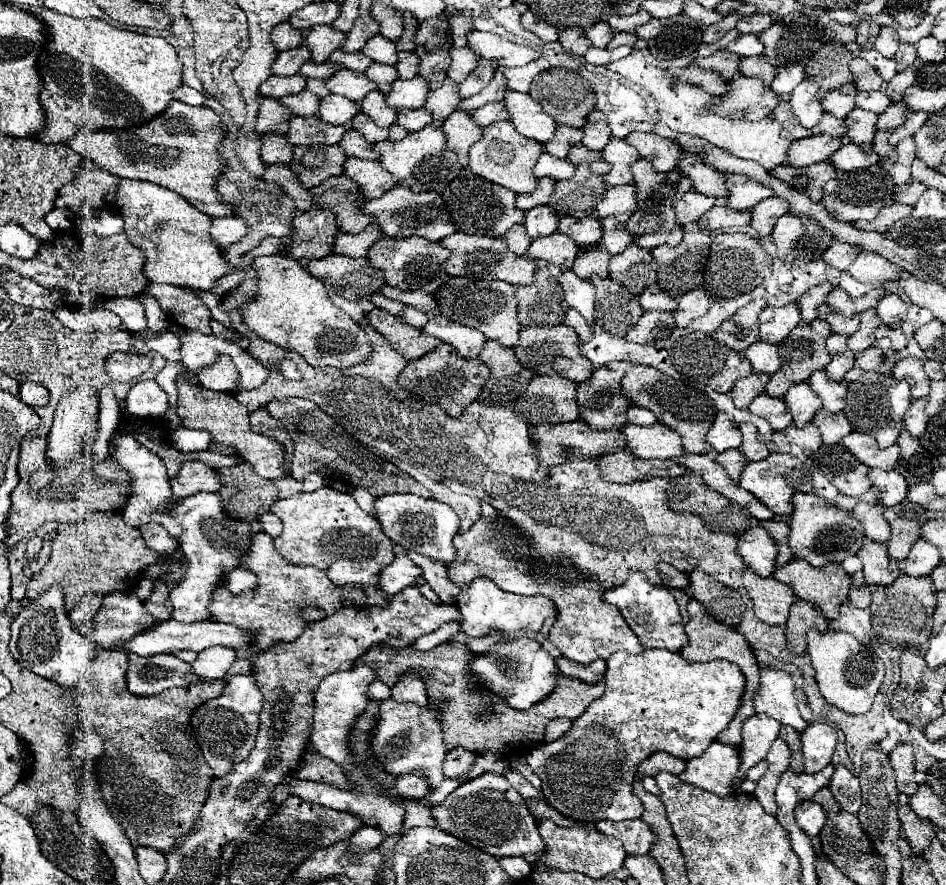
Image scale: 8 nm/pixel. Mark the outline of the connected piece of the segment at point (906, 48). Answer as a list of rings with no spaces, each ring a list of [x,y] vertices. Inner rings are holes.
[[[901,44],[899,50],[895,52],[895,62],[897,62],[897,72],[903,72],[905,68],[909,68],[913,62],[917,60],[915,56],[915,48],[909,44]]]

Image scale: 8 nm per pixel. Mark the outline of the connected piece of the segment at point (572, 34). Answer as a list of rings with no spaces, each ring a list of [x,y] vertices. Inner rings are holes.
[[[571,28],[571,30],[563,30],[559,34],[559,44],[575,56],[583,56],[587,52],[587,48],[591,46],[591,40],[587,40],[587,36],[581,28]]]

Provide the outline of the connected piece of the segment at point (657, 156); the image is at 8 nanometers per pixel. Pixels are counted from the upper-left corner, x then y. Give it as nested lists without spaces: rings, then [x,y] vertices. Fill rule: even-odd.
[[[631,132],[625,142],[633,146],[641,158],[649,160],[653,164],[655,172],[671,172],[683,154],[683,150],[669,138],[663,138],[659,134],[643,134],[643,132]]]

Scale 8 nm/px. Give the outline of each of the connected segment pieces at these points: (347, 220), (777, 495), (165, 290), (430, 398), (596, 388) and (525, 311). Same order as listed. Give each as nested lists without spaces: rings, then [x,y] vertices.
[[[345,174],[333,176],[323,182],[323,186],[311,188],[311,198],[315,208],[325,208],[335,214],[337,226],[343,228],[343,232],[357,234],[373,222],[373,216],[361,212],[363,198],[359,196],[359,188]]]
[[[771,454],[765,460],[749,462],[741,474],[739,486],[749,490],[757,500],[761,500],[775,516],[789,516],[793,512],[791,508],[791,496],[795,492],[811,492],[811,472],[805,468],[805,464],[791,456],[791,454]]]
[[[147,284],[145,292],[153,294],[163,312],[179,326],[199,328],[201,332],[207,334],[211,332],[209,330],[211,312],[207,306],[203,306],[203,302],[197,300],[197,296],[191,290],[171,284]]]
[[[439,344],[435,350],[427,352],[425,356],[409,362],[405,370],[399,374],[397,384],[405,388],[405,392],[411,392],[413,398],[421,398],[421,402],[435,404],[439,408],[443,406],[441,410],[447,416],[459,418],[463,414],[463,408],[467,408],[467,404],[471,404],[479,396],[487,376],[489,376],[489,368],[481,364],[481,360],[459,358],[451,346]]]
[[[597,368],[589,380],[577,384],[577,406],[579,418],[593,430],[623,428],[629,402],[619,390],[619,372]]]
[[[537,268],[535,282],[515,288],[515,298],[519,302],[517,318],[521,326],[557,326],[563,324],[569,310],[559,280],[549,268]]]

